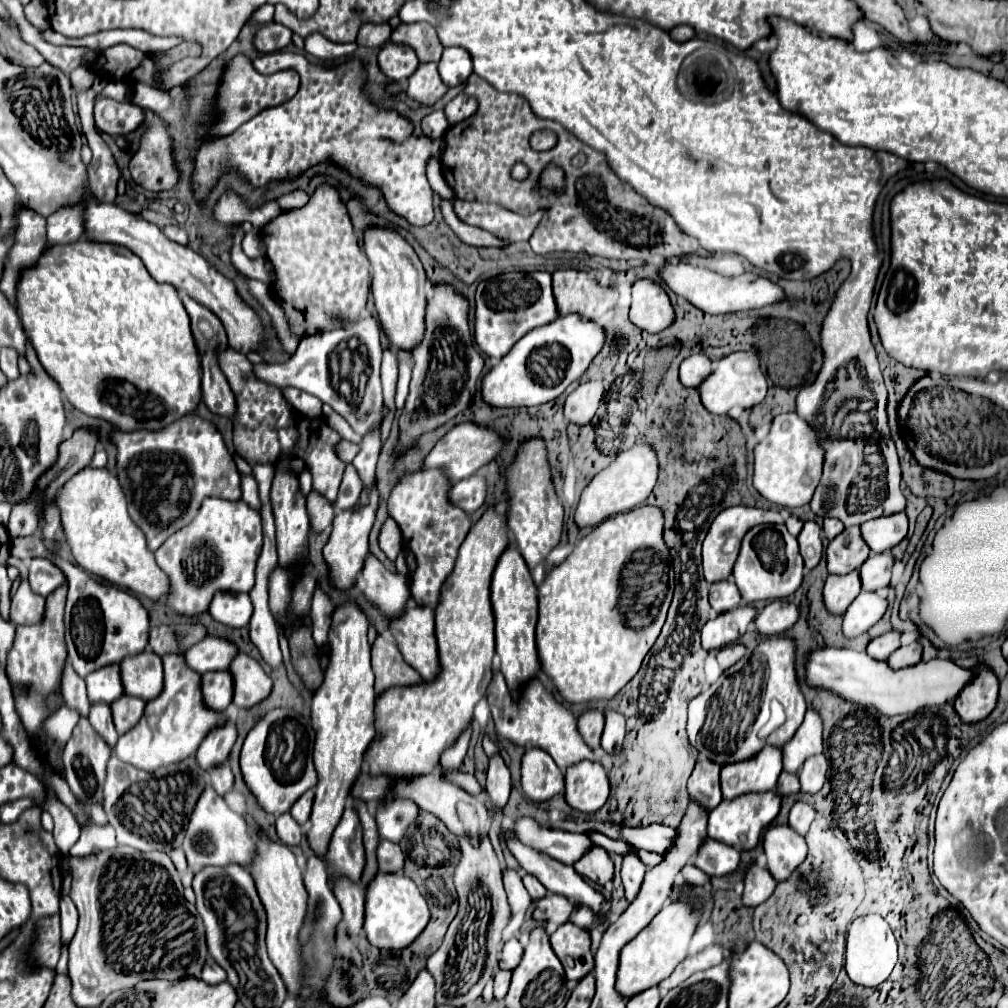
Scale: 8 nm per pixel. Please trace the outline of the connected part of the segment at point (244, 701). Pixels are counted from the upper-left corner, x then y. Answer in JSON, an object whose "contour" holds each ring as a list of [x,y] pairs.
{"contour":[[[239,652],[229,666],[229,672],[235,680],[233,704],[239,708],[251,708],[265,700],[271,692],[271,678],[265,674],[261,664],[245,652]]]}

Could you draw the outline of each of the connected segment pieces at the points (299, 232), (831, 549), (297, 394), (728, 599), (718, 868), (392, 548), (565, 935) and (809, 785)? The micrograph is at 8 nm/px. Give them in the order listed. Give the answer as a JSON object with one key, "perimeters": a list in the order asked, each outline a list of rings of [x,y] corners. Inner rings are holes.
{"perimeters":[[[[317,188],[307,206],[283,212],[263,228],[261,238],[267,244],[267,258],[277,272],[275,300],[287,312],[299,338],[339,328],[341,324],[331,322],[337,314],[347,322],[355,322],[361,316],[369,292],[369,264],[335,188]]],[[[851,526],[851,528],[845,528],[837,538],[833,538],[827,546],[827,570],[829,574],[849,574],[853,572],[855,568],[859,568],[871,554],[871,550],[867,548],[867,542],[863,540],[861,532],[859,532],[861,526]]],[[[285,388],[283,396],[305,416],[315,418],[315,416],[321,416],[322,414],[323,403],[321,400],[311,396],[311,394],[307,394],[307,392],[301,392],[297,388]]],[[[729,578],[725,582],[715,582],[711,584],[711,590],[709,590],[709,604],[715,612],[727,612],[727,610],[733,610],[735,606],[741,604],[741,594],[737,590],[737,584]]],[[[707,838],[699,848],[693,866],[701,868],[709,876],[723,876],[739,866],[739,850],[729,844],[719,844],[719,840]]],[[[389,518],[385,520],[385,524],[381,526],[381,532],[379,532],[379,546],[381,550],[389,556],[391,562],[397,560],[403,544],[401,544],[401,532],[399,532],[399,526]]],[[[565,922],[551,934],[551,948],[565,966],[567,980],[581,980],[593,970],[593,954],[589,932],[581,930],[573,922]],[[567,956],[575,958],[575,966],[567,966]]],[[[817,754],[805,760],[805,764],[799,770],[799,780],[801,780],[801,790],[803,792],[819,792],[821,786],[827,782],[829,774],[829,760],[825,754]]]]}

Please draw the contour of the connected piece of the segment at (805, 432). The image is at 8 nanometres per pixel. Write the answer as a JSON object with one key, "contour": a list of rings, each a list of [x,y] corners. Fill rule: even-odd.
{"contour":[[[795,412],[779,414],[773,420],[769,436],[755,446],[753,486],[769,502],[795,508],[811,502],[811,496],[819,486],[821,474],[823,474],[823,450],[819,448],[819,438],[815,436],[815,430]]]}

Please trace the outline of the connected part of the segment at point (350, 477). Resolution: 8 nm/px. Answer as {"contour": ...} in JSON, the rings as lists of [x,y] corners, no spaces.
{"contour":[[[353,464],[347,466],[345,474],[343,474],[343,482],[341,482],[341,488],[339,488],[339,496],[337,496],[337,504],[335,504],[335,510],[337,512],[343,512],[343,510],[351,510],[357,506],[359,502],[359,496],[361,496],[361,480],[353,468]]]}

